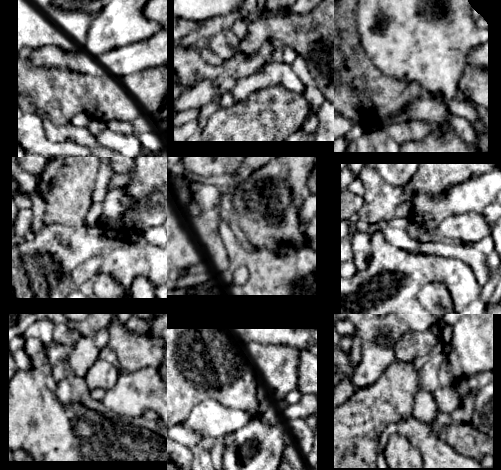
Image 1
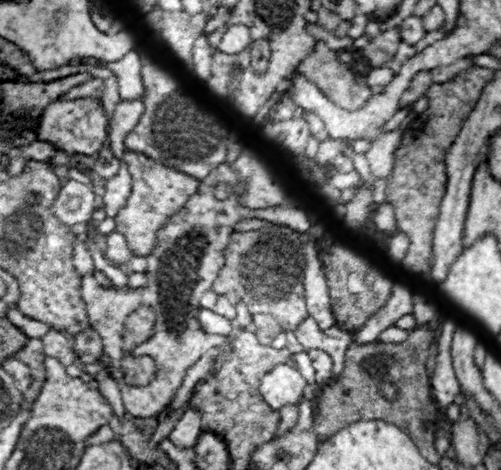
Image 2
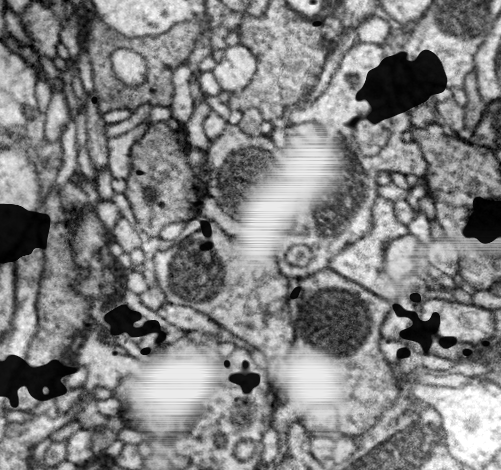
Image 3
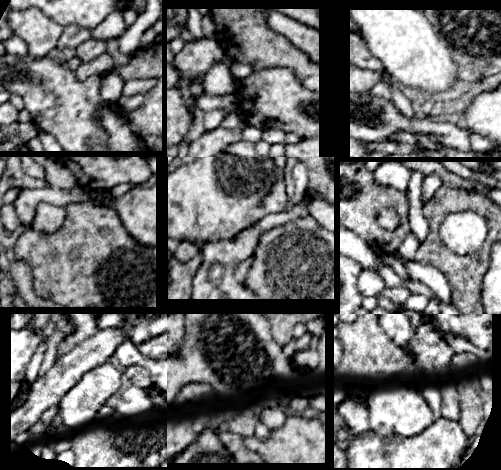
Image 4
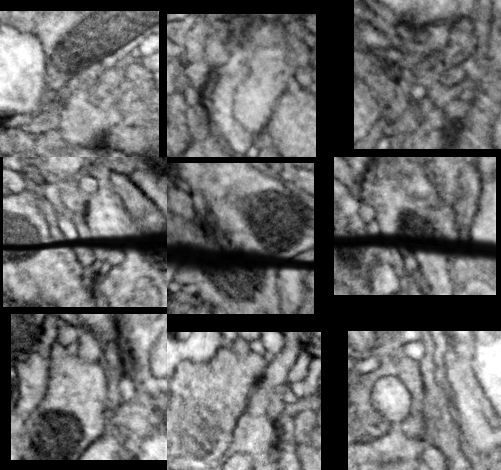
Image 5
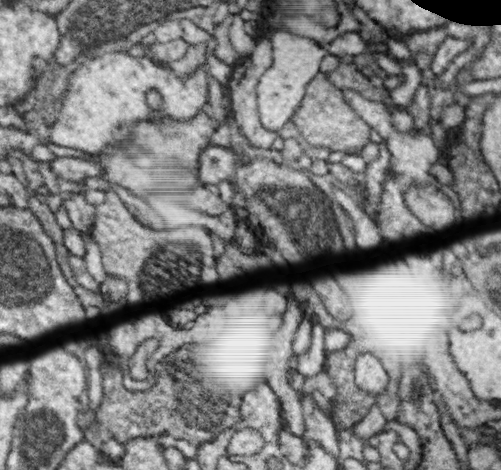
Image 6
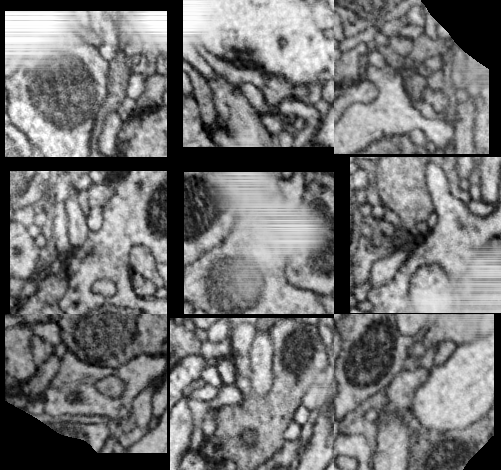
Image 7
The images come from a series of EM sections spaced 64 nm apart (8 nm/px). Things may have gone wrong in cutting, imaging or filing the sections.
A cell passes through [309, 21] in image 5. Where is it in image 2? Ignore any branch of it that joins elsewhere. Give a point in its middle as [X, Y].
[326, 19]

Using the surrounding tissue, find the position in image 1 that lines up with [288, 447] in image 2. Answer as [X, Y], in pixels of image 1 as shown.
[426, 117]

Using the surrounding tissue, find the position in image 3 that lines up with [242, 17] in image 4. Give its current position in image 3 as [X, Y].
[41, 347]

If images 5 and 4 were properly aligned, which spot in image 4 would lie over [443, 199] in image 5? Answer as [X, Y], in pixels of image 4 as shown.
[302, 65]

